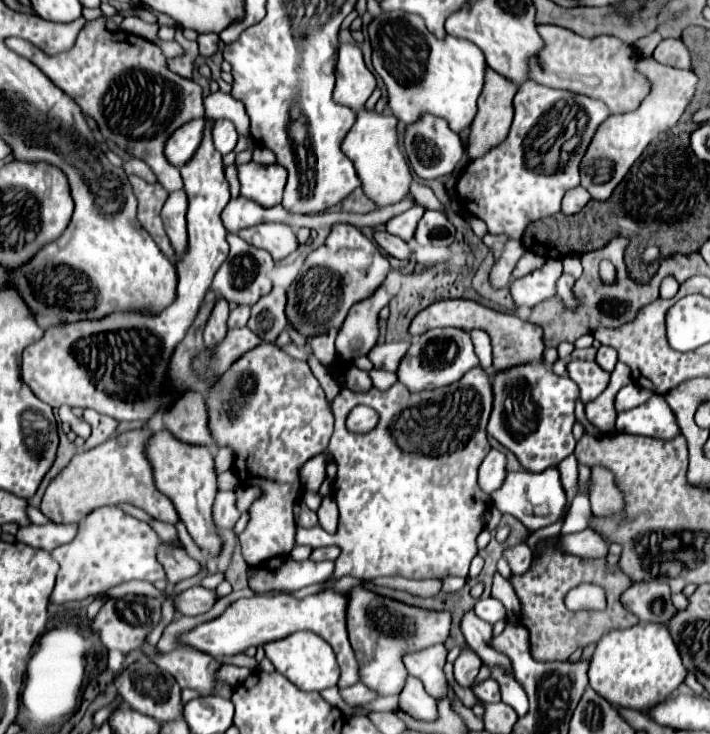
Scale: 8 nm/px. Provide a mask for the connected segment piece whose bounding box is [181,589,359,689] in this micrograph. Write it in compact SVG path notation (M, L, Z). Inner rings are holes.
M325 589L319 591L315 595L309 595L305 599L295 599L289 595L253 595L251 599L239 599L235 603L231 603L223 615L219 615L219 619L207 621L199 627L195 627L193 631L185 633L181 637L181 645L191 645L203 653L209 653L211 657L215 657L217 661L221 661L223 655L235 655L245 651L251 645L263 645L269 641L277 641L283 639L295 631L313 631L317 635L321 635L335 651L335 657L339 661L339 681L337 687L349 687L353 683L359 681L359 673L357 673L357 661L355 661L355 653L351 649L349 637L347 637L347 593L339 593L333 589Z

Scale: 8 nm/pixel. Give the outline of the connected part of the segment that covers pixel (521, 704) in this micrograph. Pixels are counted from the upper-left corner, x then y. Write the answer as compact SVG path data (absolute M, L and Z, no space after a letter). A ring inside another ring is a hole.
M503 667L491 669L491 677L493 677L493 679L499 683L499 687L501 687L501 701L507 703L509 707L513 707L519 717L521 717L523 713L527 713L529 703L527 703L527 695L523 693L521 685L519 685L511 675L507 675L507 671L505 671Z

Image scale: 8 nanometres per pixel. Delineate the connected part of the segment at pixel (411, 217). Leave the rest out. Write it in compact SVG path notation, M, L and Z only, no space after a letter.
M415 205L413 209L405 211L403 215L397 215L393 217L389 223L387 223L387 231L395 237L401 237L405 243L409 243L413 239L413 233L417 229L417 223L421 221L425 209L421 205Z

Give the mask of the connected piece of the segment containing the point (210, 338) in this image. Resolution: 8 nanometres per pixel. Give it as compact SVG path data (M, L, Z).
M219 297L207 319L207 325L203 329L203 339L205 339L207 347L223 341L223 337L227 333L227 317L229 317L229 305L223 297Z

